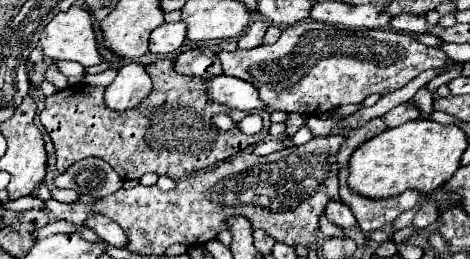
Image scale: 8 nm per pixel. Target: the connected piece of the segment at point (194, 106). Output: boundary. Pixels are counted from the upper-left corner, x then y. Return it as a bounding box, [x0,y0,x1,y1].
[40,57,270,181]

